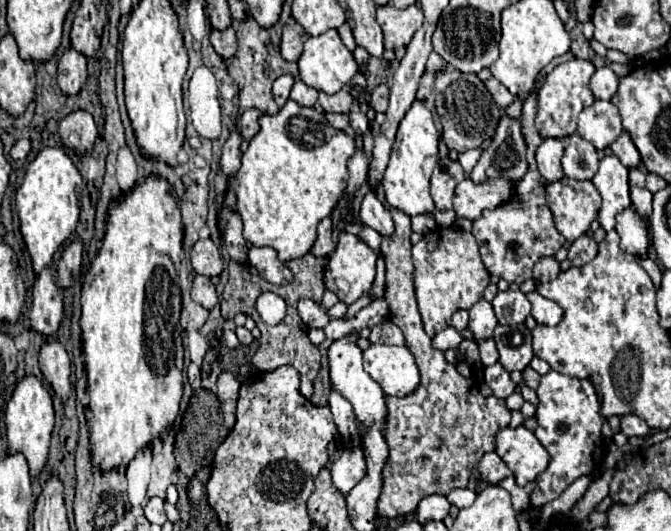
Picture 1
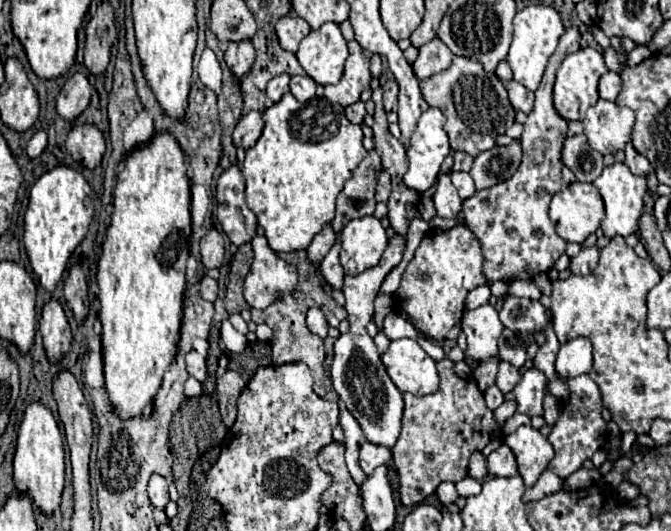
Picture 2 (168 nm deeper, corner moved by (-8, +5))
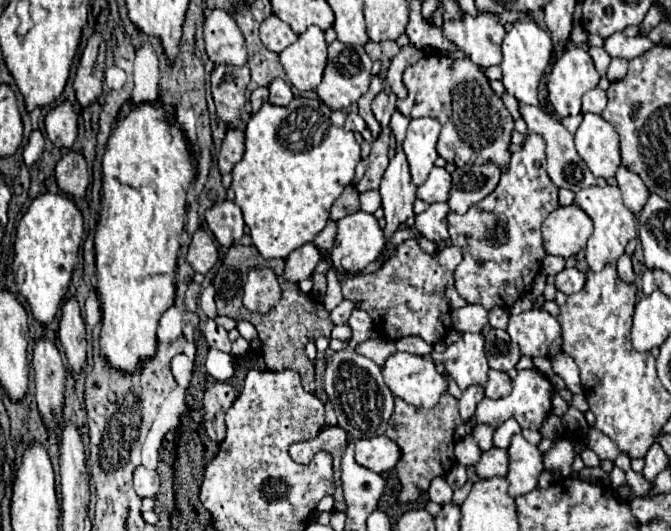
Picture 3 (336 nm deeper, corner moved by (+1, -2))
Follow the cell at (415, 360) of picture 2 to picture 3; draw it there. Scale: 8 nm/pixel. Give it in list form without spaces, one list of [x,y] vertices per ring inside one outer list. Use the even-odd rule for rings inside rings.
[[[397,352],[389,356],[383,364],[383,376],[393,396],[427,410],[447,392],[447,380],[437,372],[435,364],[415,354]]]

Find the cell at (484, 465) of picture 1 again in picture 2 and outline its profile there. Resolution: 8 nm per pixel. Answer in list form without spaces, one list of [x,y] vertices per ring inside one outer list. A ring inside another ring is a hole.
[[[504,443],[496,451],[492,451],[488,455],[486,467],[488,467],[488,473],[492,477],[514,477],[514,475],[518,475],[518,467],[516,467],[514,453]]]

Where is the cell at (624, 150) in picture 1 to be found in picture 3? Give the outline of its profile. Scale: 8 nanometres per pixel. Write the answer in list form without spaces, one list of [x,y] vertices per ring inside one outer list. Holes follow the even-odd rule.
[[[625,166],[619,168],[619,172],[617,172],[617,182],[619,182],[619,190],[621,190],[621,194],[623,194],[625,206],[637,216],[637,214],[641,212],[641,208],[645,206],[647,198],[649,198],[647,186],[643,184],[643,180],[641,180],[637,174],[629,172]]]

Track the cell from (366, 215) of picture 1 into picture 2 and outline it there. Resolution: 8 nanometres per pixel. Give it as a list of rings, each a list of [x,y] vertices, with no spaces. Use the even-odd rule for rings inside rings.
[[[382,171],[378,175],[378,185],[376,185],[376,201],[386,203],[390,197],[390,175],[386,171]]]

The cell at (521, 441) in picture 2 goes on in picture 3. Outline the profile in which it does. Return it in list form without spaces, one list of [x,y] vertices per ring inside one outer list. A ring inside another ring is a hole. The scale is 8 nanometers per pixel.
[[[521,434],[513,436],[509,446],[509,496],[517,498],[537,488],[543,466],[543,454],[537,446],[529,444]]]

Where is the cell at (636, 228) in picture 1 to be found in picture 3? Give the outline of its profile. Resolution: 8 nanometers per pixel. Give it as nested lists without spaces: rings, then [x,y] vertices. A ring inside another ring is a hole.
[[[623,254],[617,261],[616,266],[618,276],[623,282],[627,282],[627,284],[633,284],[635,282],[635,273],[629,255]]]

